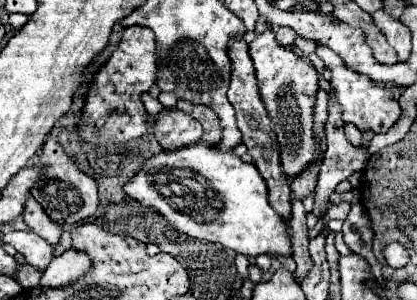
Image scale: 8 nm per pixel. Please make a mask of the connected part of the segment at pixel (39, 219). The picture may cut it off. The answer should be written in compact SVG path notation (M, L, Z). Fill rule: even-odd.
M28 199L26 201L26 207L24 207L24 213L22 213L26 225L36 233L40 235L42 239L46 239L52 247L60 243L60 235L62 235L62 227L58 223L54 223L42 207L38 207L36 199Z

